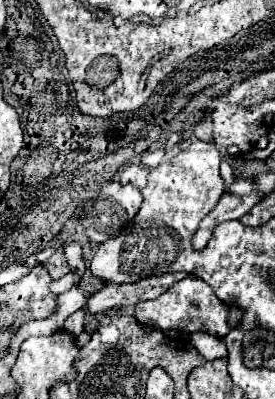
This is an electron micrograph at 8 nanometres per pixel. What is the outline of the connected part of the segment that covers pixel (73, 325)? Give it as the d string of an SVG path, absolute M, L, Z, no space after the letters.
M78 310L70 315L64 323L64 330L72 332L75 337L78 336L84 330L84 310Z

